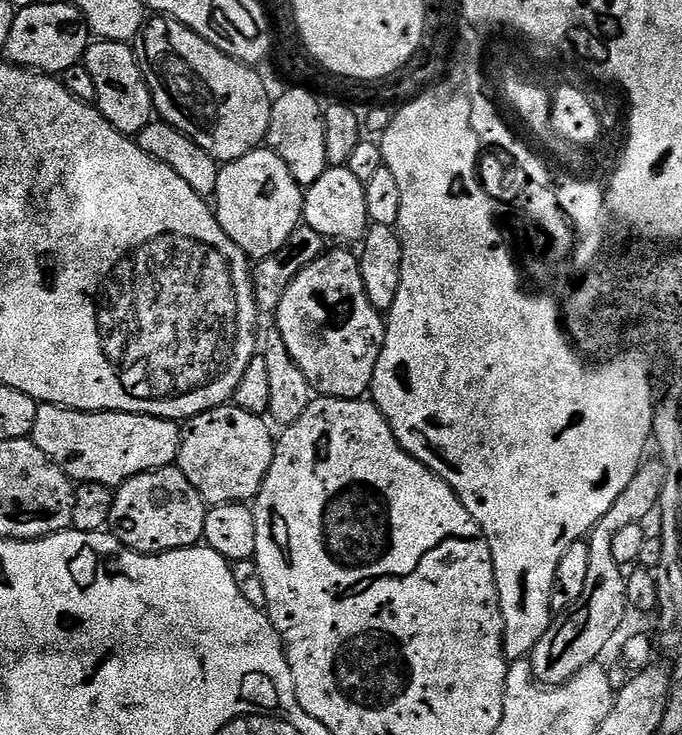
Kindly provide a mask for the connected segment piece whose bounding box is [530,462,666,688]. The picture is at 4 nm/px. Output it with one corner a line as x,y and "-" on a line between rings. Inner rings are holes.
641,463
634,474
630,486
618,494
618,502
602,514
596,527
587,537
590,550
590,567
586,577
586,587
582,589
582,598
574,602
565,612
553,619
552,627
538,642
530,657
532,675
537,684
557,688
560,684
570,682
578,670
597,663
600,655
608,648
608,643
616,636
616,631
624,624
624,615
630,612
627,600
627,579
625,569
614,562
614,538
618,530
631,524
647,521
647,516
660,507
660,495
664,489
666,469
663,463

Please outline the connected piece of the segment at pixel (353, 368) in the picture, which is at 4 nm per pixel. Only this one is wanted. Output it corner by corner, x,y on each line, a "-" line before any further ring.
343,247
325,250
322,255
310,262
282,294
278,310
274,313
275,331
284,339
288,353
306,374
313,393
320,396
333,396
343,400
359,400
371,389
374,366
378,366
378,354
384,345
385,317
370,302
366,286
362,282
362,270
357,253
343,252

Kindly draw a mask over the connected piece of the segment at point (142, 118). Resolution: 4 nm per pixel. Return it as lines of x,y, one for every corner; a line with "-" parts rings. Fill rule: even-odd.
101,40
89,43
82,63
94,78
94,107
124,136
135,138
154,119
152,95
140,69
140,60
131,43
122,40

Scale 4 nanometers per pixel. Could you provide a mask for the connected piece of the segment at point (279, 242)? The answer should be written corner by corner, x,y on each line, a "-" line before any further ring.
261,146
242,158
227,161
221,167
214,197
214,211
225,234
249,258
258,261
274,254
274,250
282,250
282,246
286,246
286,238
290,238
290,234
294,234
294,230
300,227
304,219
304,193
305,189
290,174
286,162
282,162
282,158
278,158
278,154
274,154
271,148

